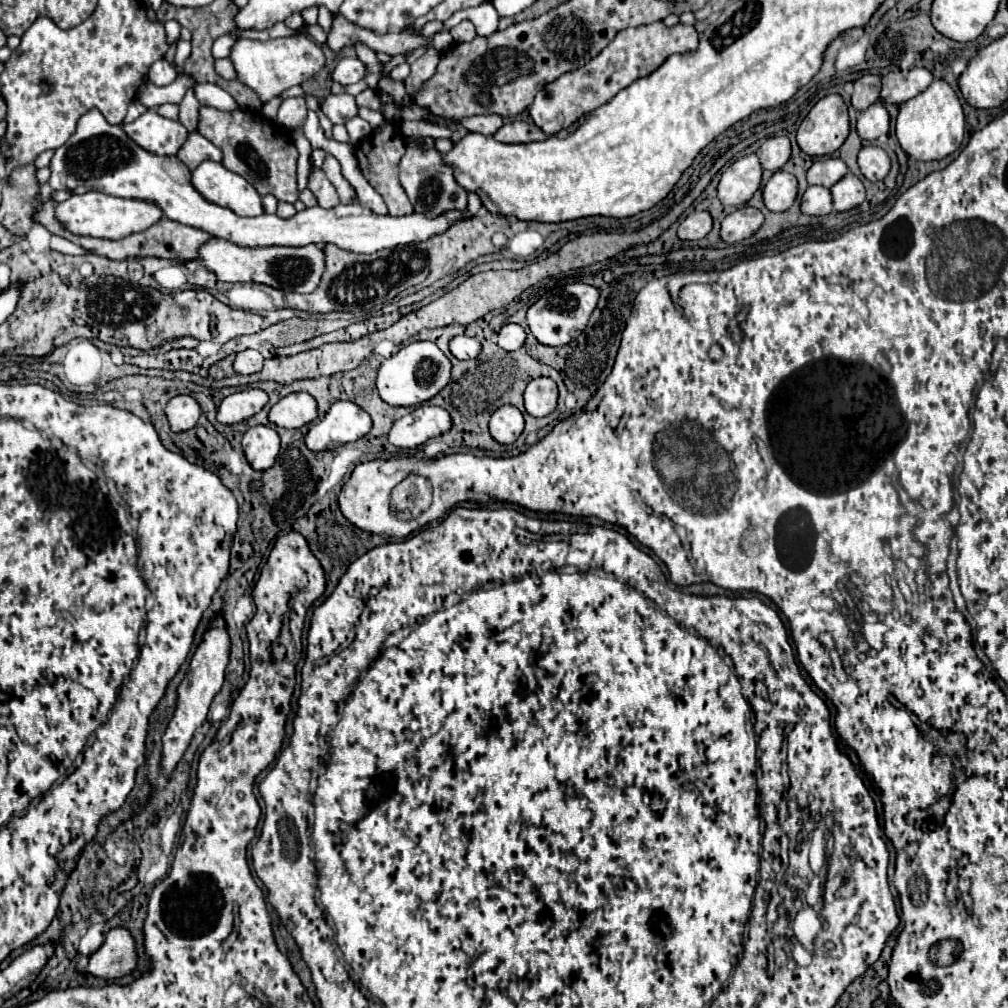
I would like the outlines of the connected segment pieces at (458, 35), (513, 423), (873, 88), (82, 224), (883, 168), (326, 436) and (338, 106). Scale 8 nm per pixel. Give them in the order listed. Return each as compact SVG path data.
M462 21L462 23L458 23L456 27L452 27L452 29L450 29L450 35L454 37L454 41L456 41L456 43L472 41L472 39L476 37L476 29L474 29L474 25L472 25L470 21Z
M504 405L498 411L494 411L490 419L490 435L498 443L510 445L520 437L522 431L524 431L524 417L516 407Z
M864 75L862 79L854 81L852 105L858 111L864 111L878 99L880 99L880 75Z
M88 191L84 195L72 195L70 199L56 203L54 215L62 223L62 227L66 227L66 231L74 235L116 241L116 239L124 239L126 235L148 229L162 217L162 211L156 205L150 205L138 199L122 199L122 197L110 197L100 191Z
M868 145L860 151L858 165L868 181L882 181L890 171L890 157L882 147Z
M336 401L324 419L312 423L306 445L312 451L336 449L344 443L358 441L372 429L372 419L352 401Z
M338 93L338 95L328 95L322 101L322 111L334 125L338 125L338 123L346 123L348 119L356 117L358 115L358 105L356 105L352 95Z

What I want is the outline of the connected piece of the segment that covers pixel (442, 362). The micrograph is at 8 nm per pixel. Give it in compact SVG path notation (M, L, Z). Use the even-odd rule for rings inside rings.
M414 341L406 347L402 347L396 355L388 357L382 363L382 367L378 371L376 387L378 387L382 401L386 401L388 405L396 405L396 407L420 405L424 401L430 401L432 397L436 397L446 387L446 383L450 383L450 371L452 371L452 363L438 349L436 343Z

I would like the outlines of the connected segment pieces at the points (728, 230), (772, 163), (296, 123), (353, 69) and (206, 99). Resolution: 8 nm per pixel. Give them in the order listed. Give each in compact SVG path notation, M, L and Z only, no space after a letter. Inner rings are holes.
M740 207L722 221L720 235L726 243L738 243L742 239L752 237L762 227L762 223L764 223L762 211L754 207Z
M770 137L762 143L758 151L760 163L764 169L778 171L790 159L790 139L788 137Z
M294 97L294 99L284 99L280 109L278 109L278 117L276 121L288 129L298 129L304 125L306 121L306 103L302 97Z
M344 57L332 71L332 81L340 83L342 87L358 83L364 77L364 65L358 57Z
M212 83L196 85L194 93L196 93L196 99L200 101L200 105L210 105L220 111L234 111L238 107L236 101L232 99L232 95L228 95L224 89L220 89L218 85L212 85Z

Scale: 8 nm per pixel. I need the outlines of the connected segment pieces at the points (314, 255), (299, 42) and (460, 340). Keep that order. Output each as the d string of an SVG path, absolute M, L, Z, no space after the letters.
M210 239L200 247L200 259L204 265L216 273L220 281L230 283L264 283L274 289L294 291L294 293L310 293L318 287L322 279L322 271L326 269L324 251L310 243L306 247L258 247L246 249L238 247L226 239Z
M306 35L296 37L284 37L284 39L268 39L268 41L254 41L238 37L232 51L230 61L234 63L234 69L238 71L238 81L242 81L246 87L250 87L262 103L268 103L272 97L278 97L286 89L304 83L314 73L318 73L324 67L324 53L322 49L312 43Z
M458 335L450 341L450 351L456 359L474 359L480 353L480 343L474 337Z

